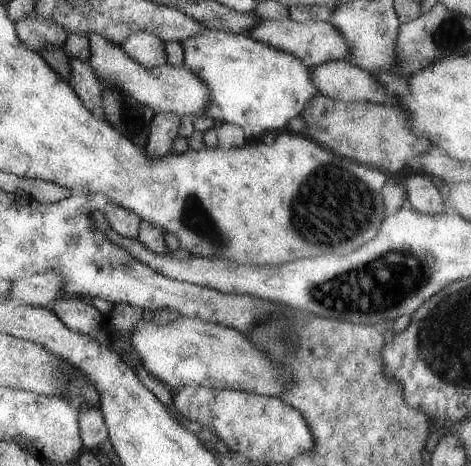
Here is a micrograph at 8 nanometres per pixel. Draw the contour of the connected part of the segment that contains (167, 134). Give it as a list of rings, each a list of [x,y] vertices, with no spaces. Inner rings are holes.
[[[157,112],[150,122],[150,129],[143,148],[151,159],[164,157],[170,152],[178,137],[180,115]]]

